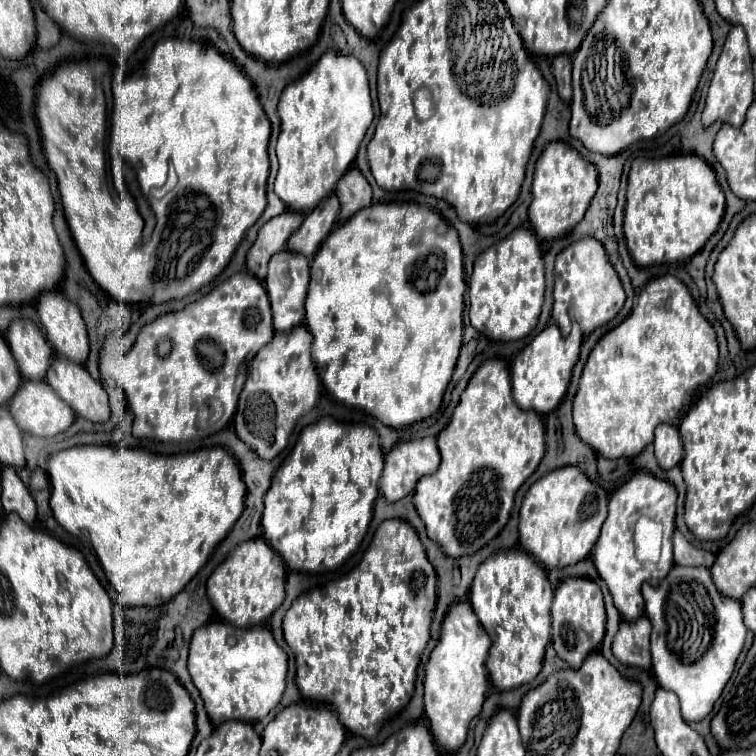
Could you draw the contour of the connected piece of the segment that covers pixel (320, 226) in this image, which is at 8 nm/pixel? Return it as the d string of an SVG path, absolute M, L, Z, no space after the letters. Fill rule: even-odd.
M335 195L321 201L321 205L317 205L317 209L307 213L301 229L297 233L293 233L293 237L289 237L287 249L311 259L315 255L315 251L319 249L321 241L335 227L337 213L339 213L339 201Z

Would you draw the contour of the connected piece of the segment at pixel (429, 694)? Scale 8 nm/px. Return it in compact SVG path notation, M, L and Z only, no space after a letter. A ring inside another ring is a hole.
M467 601L453 605L443 621L441 637L425 665L425 715L429 717L433 739L447 751L457 751L465 743L471 719L481 713L487 695L485 657L489 645L489 635L477 621L471 605Z

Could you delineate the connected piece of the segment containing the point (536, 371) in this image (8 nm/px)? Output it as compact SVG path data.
M549 325L515 357L511 383L513 383L513 399L517 401L517 405L521 405L521 409L525 411L533 409L539 415L547 415L561 403L571 381L573 365L577 363L579 357L581 341L583 333L581 329L577 329L577 325L573 327L569 337L561 337L557 325Z

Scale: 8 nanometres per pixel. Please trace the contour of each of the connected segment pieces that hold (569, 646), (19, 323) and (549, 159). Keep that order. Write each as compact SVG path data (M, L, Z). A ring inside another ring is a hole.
M585 577L565 579L555 591L551 619L553 619L553 649L563 661L579 669L583 665L583 659L599 649L605 635L605 605L599 585Z
M15 319L9 327L7 343L21 375L25 379L43 381L51 365L53 351L39 327L31 319Z
M551 143L535 165L533 199L529 205L529 221L541 239L557 239L567 235L585 215L597 191L597 169L589 165L577 151L563 143Z

